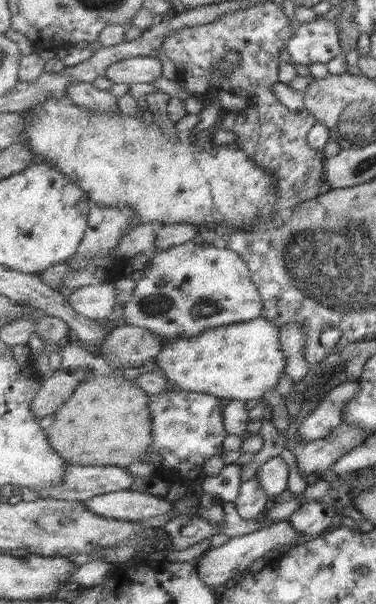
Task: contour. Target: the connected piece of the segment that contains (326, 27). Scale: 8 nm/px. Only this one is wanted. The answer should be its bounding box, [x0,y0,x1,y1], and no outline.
[287,16,339,64]

